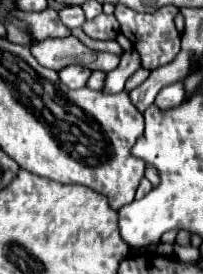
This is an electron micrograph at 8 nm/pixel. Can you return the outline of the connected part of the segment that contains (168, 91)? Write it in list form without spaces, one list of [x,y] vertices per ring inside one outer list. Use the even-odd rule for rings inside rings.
[[[175,82],[175,84],[169,84],[165,86],[157,98],[155,98],[155,106],[159,110],[169,110],[169,108],[175,108],[183,102],[185,98],[185,90],[183,90],[183,82]]]

